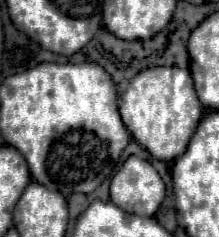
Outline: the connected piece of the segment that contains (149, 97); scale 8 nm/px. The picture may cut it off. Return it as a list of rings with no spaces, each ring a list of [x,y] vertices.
[[[156,66],[140,71],[120,97],[120,115],[134,139],[160,161],[172,161],[184,153],[202,117],[189,69]]]

